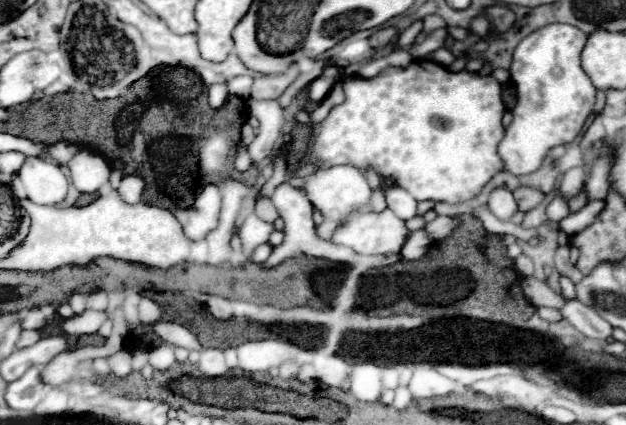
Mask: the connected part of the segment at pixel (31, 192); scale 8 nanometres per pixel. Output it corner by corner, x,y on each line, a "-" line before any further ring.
27,157
19,169
19,179
27,197
37,205
61,203
67,195
67,179
61,167
37,157

